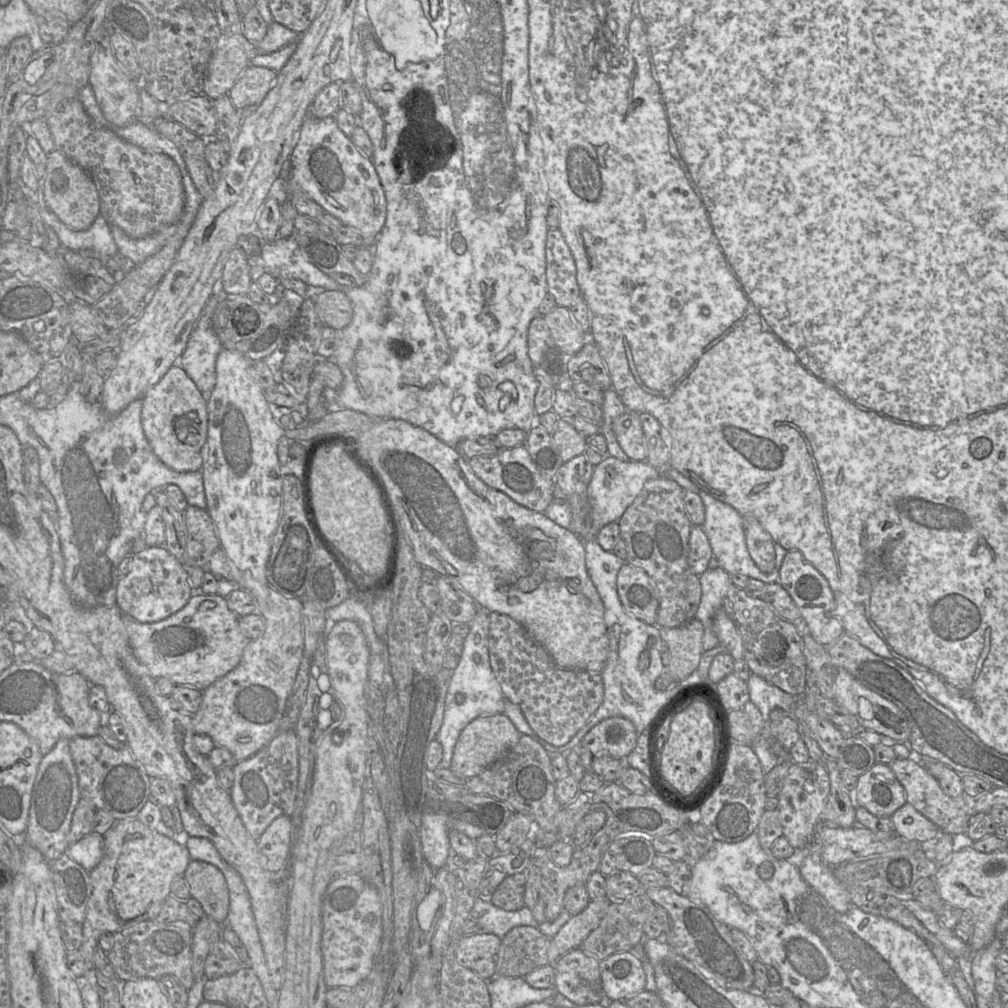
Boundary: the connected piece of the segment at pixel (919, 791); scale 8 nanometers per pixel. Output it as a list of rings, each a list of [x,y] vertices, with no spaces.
[[[913,756],[907,759],[895,759],[889,764],[898,781],[905,789],[906,800],[922,815],[932,821],[941,833],[963,834],[969,825],[970,800],[965,795],[950,797],[943,792],[937,780]]]

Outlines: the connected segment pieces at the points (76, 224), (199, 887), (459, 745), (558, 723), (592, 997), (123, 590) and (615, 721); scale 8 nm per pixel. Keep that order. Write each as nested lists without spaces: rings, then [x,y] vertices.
[[[56,150],[47,154],[43,194],[47,207],[62,223],[73,230],[88,229],[100,214],[99,195],[88,173],[65,154]]]
[[[191,860],[184,877],[191,897],[199,901],[205,915],[227,925],[229,890],[222,871],[210,863]]]
[[[504,713],[476,718],[462,730],[454,748],[450,770],[464,779],[475,777],[514,747],[520,735]]]
[[[489,612],[488,651],[491,669],[505,698],[520,707],[533,731],[549,744],[568,743],[603,701],[601,674],[558,667],[526,629],[508,615]]]
[[[579,948],[572,949],[559,957],[553,965],[555,972],[554,988],[561,995],[578,1005],[605,1003],[599,963]]]
[[[153,546],[132,554],[130,570],[116,586],[116,605],[123,615],[137,622],[153,623],[182,609],[191,594],[188,569],[165,546]]]
[[[610,717],[596,724],[580,745],[594,756],[609,755],[624,760],[634,749],[639,733],[633,723],[623,717]]]

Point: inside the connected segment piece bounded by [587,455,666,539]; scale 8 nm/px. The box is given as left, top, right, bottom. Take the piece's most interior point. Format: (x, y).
(614, 485)

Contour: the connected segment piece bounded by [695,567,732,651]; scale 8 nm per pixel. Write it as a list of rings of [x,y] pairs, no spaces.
[[[721,567],[708,568],[699,576],[699,581],[702,594],[695,618],[703,624],[703,650],[708,651],[720,644],[713,630],[713,619],[715,613],[723,607],[724,597],[732,582],[730,574]]]

